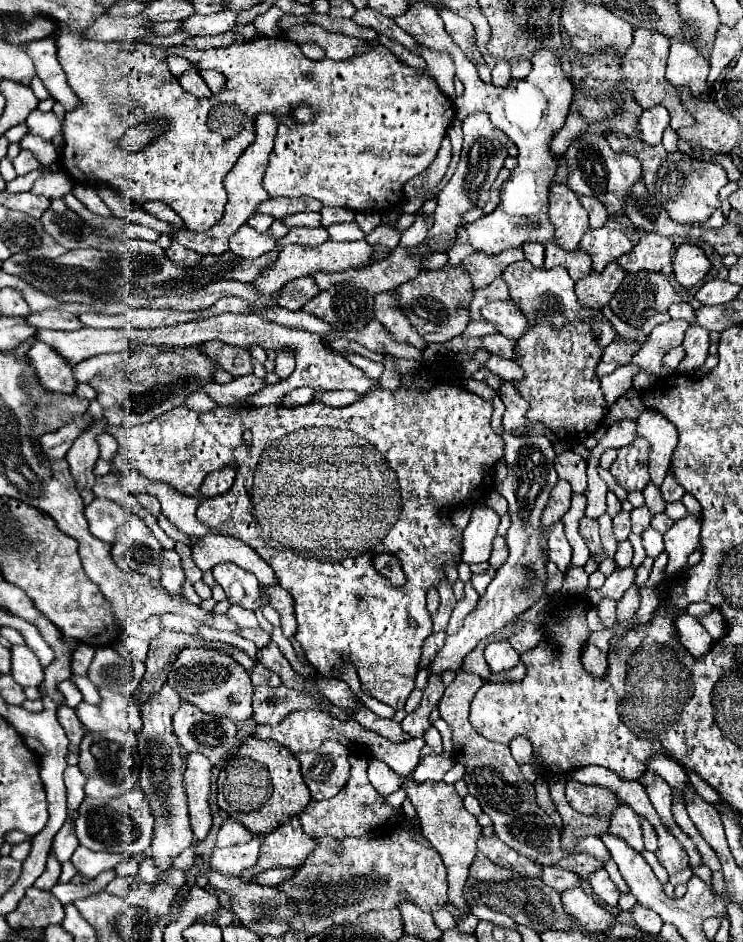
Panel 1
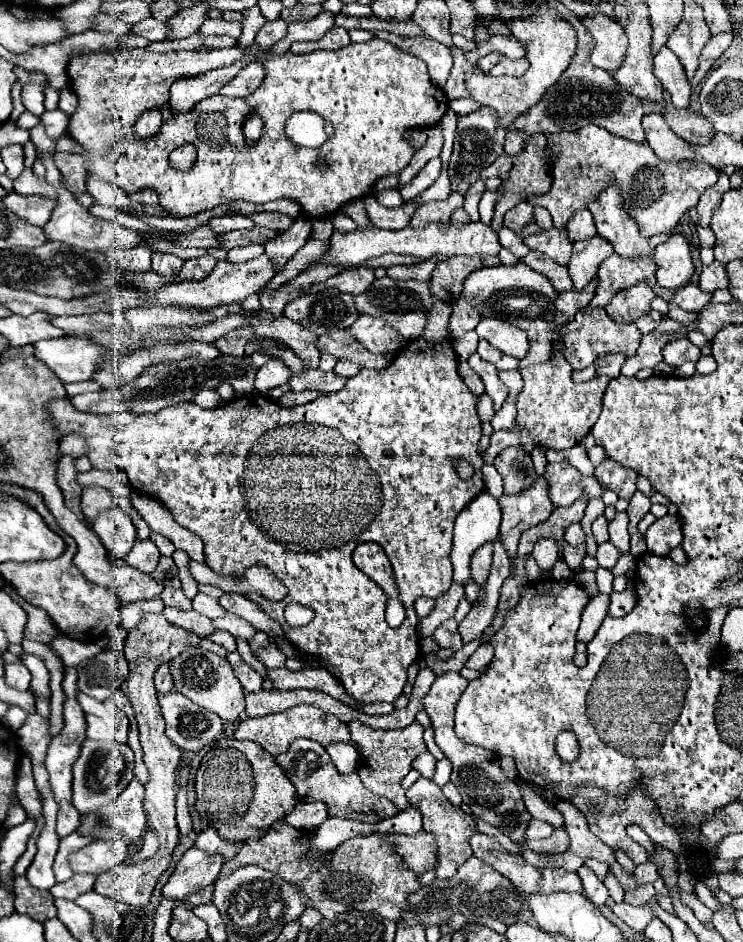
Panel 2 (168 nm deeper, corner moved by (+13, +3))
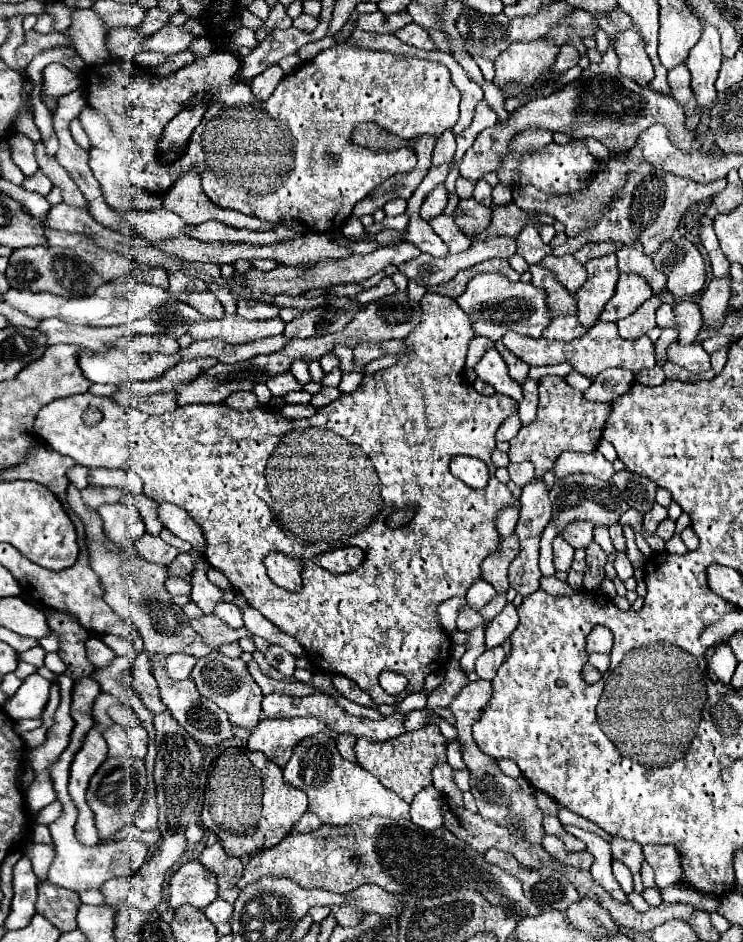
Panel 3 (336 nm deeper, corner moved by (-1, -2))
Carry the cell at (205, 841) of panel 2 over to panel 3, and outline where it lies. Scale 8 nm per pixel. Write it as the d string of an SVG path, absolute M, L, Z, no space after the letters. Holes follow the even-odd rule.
M220 842L204 848L202 854L198 856L198 860L206 868L210 868L212 872L218 874L218 888L222 888L222 890L236 886L236 882L242 876L242 868L244 868L242 860L234 858L234 856L228 856Z

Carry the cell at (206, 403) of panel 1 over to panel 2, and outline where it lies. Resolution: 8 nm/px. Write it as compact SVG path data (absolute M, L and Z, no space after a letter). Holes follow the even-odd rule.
M202 389L202 393L194 397L194 403L202 405L204 409L214 409L220 405L220 395L212 389Z

